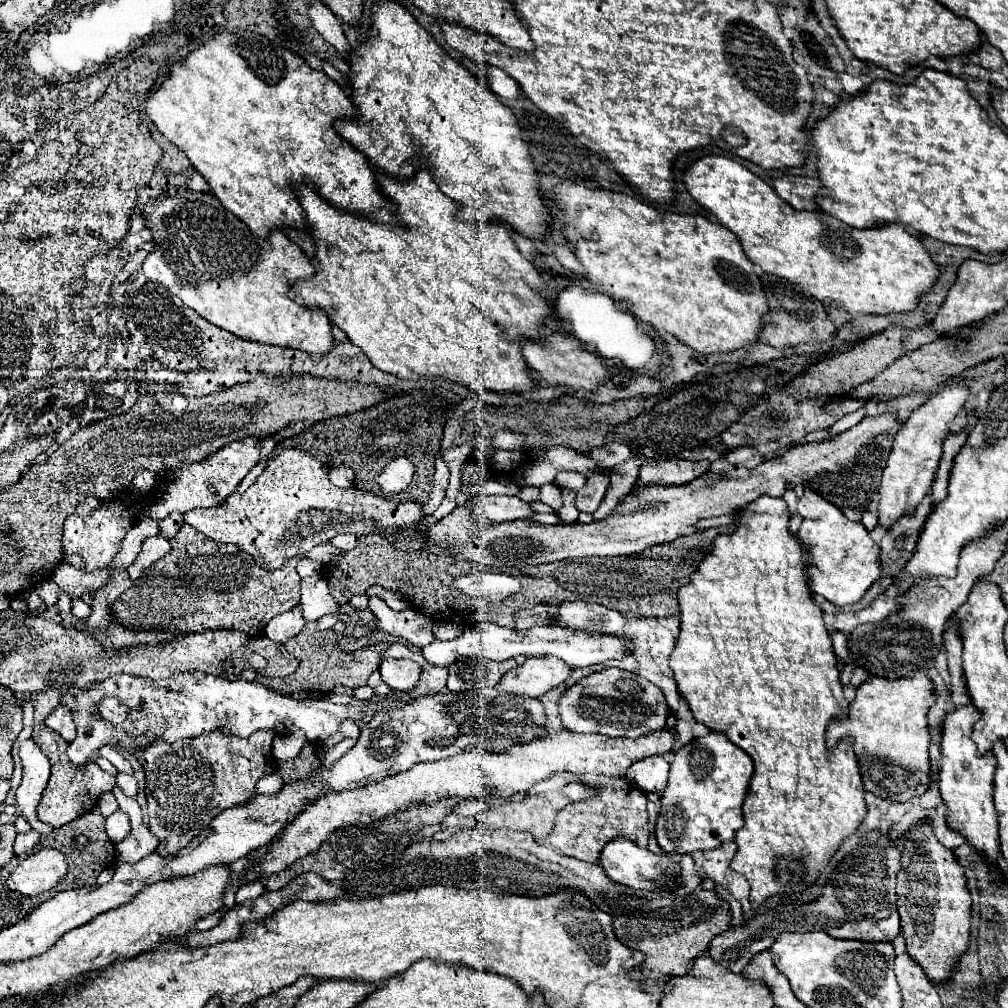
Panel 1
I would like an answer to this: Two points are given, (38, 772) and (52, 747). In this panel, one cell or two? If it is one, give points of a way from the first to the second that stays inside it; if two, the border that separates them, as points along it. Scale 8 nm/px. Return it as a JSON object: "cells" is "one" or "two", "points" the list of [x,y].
{"cells":"two","points":[[31,738],[38,743],[38,746],[48,757],[50,763],[50,779],[43,791],[39,805],[37,805],[36,816],[39,821],[55,828]]}

